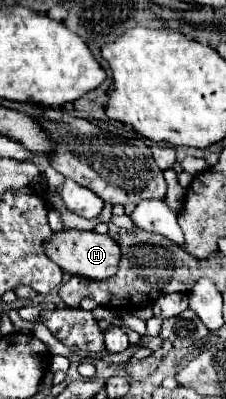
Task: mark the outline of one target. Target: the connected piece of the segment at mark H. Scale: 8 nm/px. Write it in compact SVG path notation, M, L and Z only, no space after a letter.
M63 229L59 233L51 233L51 237L43 243L43 249L49 259L53 259L63 271L69 271L73 275L83 275L89 279L107 279L115 275L117 263L121 257L119 245L109 235L101 235L97 231L91 233L79 233L79 229Z

